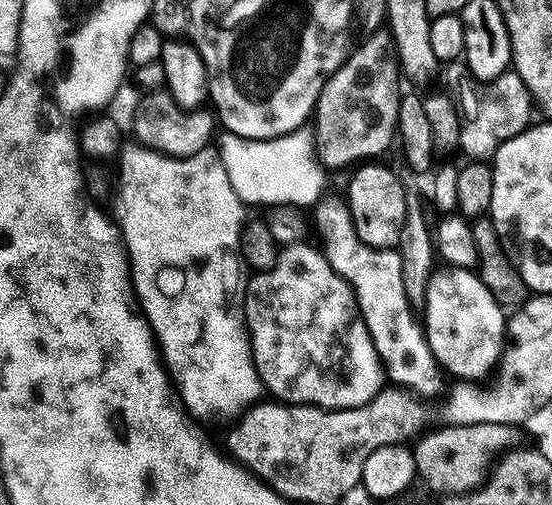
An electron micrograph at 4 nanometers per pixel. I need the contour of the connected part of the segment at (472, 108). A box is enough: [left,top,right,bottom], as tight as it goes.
[455,71,533,161]

